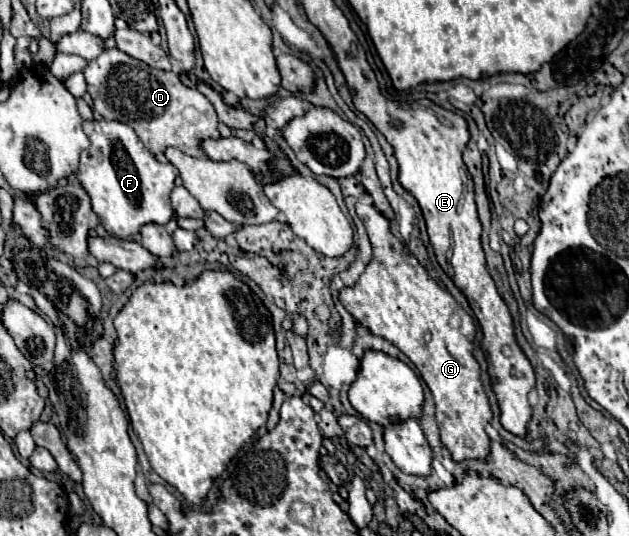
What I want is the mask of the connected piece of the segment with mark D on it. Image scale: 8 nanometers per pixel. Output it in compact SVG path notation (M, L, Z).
M105 49L97 59L93 59L83 69L83 75L87 79L87 91L93 99L95 111L101 113L105 119L115 119L115 121L121 121L121 123L133 127L137 131L137 135L141 137L141 141L145 143L145 147L153 155L163 153L165 147L177 147L187 155L203 157L203 151L199 149L201 139L205 139L205 137L215 137L217 139L219 137L219 131L217 131L219 121L217 121L213 105L197 89L185 87L173 71L153 69L153 67L125 55L119 49Z

